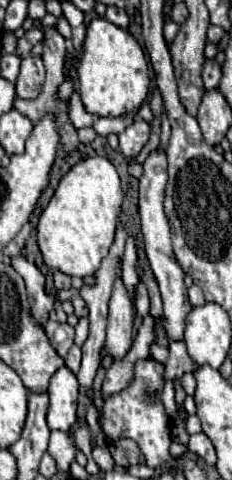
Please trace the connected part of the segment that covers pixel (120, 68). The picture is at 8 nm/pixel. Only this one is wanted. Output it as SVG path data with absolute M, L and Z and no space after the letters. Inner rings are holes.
M94 18L86 26L86 38L78 60L78 92L86 112L94 116L124 116L136 112L148 96L150 76L140 44L132 34L106 18Z

